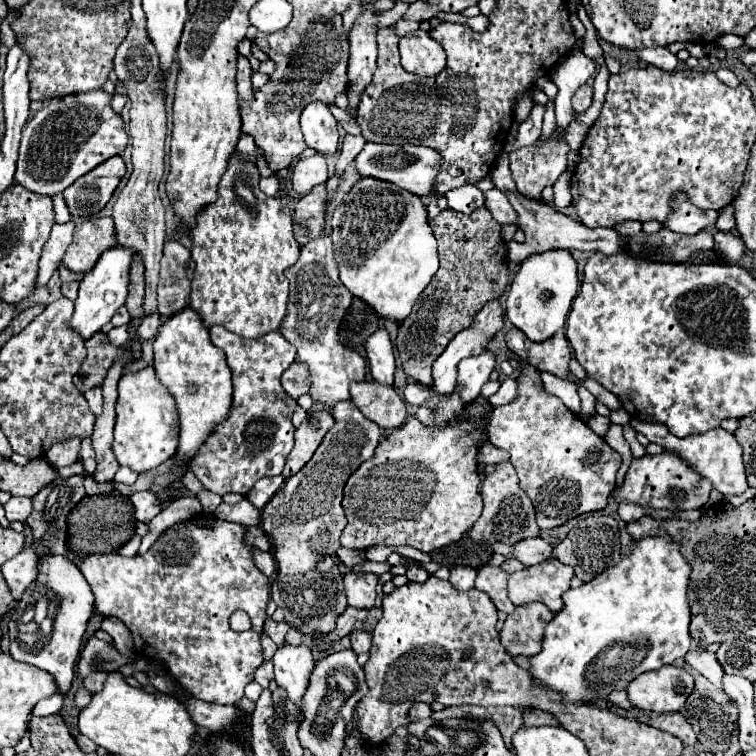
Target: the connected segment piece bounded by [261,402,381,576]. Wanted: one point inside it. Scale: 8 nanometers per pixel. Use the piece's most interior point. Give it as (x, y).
(304, 520)

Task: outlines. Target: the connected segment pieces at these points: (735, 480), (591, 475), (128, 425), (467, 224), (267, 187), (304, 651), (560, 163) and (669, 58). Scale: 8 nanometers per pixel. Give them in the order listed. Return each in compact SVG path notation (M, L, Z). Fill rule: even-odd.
M631 420L629 422L637 432L645 434L649 442L655 442L659 446L663 446L669 452L677 452L699 476L707 478L713 488L721 494L743 494L749 490L747 484L747 474L745 474L745 466L743 466L743 458L741 458L741 446L735 440L733 434L725 432L723 428L715 428L711 432L703 432L703 434L695 434L695 436L687 436L687 438L677 438L673 436L663 424L655 424L655 422L641 422L641 420Z
M523 364L517 376L517 396L509 404L491 410L487 434L491 444L511 454L519 484L535 506L541 530L561 526L569 518L607 506L617 470L621 468L621 456L587 422L545 390L541 372L535 366Z
M147 366L135 374L125 374L119 380L117 398L117 422L113 454L121 466L129 466L135 472L147 472L175 454L179 438L179 422L173 398L159 386L153 366Z
M483 206L473 214L461 214L447 208L429 224L439 242L441 266L427 290L419 296L419 302L415 302L415 310L399 324L395 340L403 370L425 388L433 386L433 362L449 340L471 324L473 314L479 312L479 306L483 306L495 290L505 290L509 284L507 246L501 238L501 224L493 220L491 212Z
M271 176L271 178L261 178L259 188L261 188L267 196L277 196L277 194L279 194L279 180L277 180L275 176Z
M281 644L273 656L275 664L275 680L279 686L283 686L291 700L301 702L307 686L309 676L315 668L313 652L307 644L293 646L293 644Z
M555 134L547 142L535 142L533 146L513 150L509 154L509 160L511 160L511 172L517 184L517 190L527 198L539 198L541 190L545 186L553 186L559 174L567 170L567 152L569 152L569 146L563 142L557 142Z
M641 48L641 50L629 50L629 54L635 54L637 58L645 60L651 66L657 66L659 70L663 68L665 72L673 72L679 64L677 56L671 54L667 48Z

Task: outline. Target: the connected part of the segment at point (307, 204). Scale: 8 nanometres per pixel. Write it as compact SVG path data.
M319 184L295 204L293 224L295 224L295 238L301 246L305 246L307 240L313 240L315 236L319 236L323 232L325 198L327 198L325 184Z

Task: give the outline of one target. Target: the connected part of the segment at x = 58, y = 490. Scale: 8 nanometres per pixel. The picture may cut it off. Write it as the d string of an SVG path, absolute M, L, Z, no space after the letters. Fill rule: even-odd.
M71 476L71 478L55 478L51 484L47 484L37 496L33 496L33 512L27 518L27 524L33 528L33 536L35 540L43 540L43 550L41 556L45 554L45 548L49 554L67 554L71 560L77 560L75 554L71 554L71 550L67 550L67 514L71 512L71 508L85 496L85 488L83 488L83 476Z

